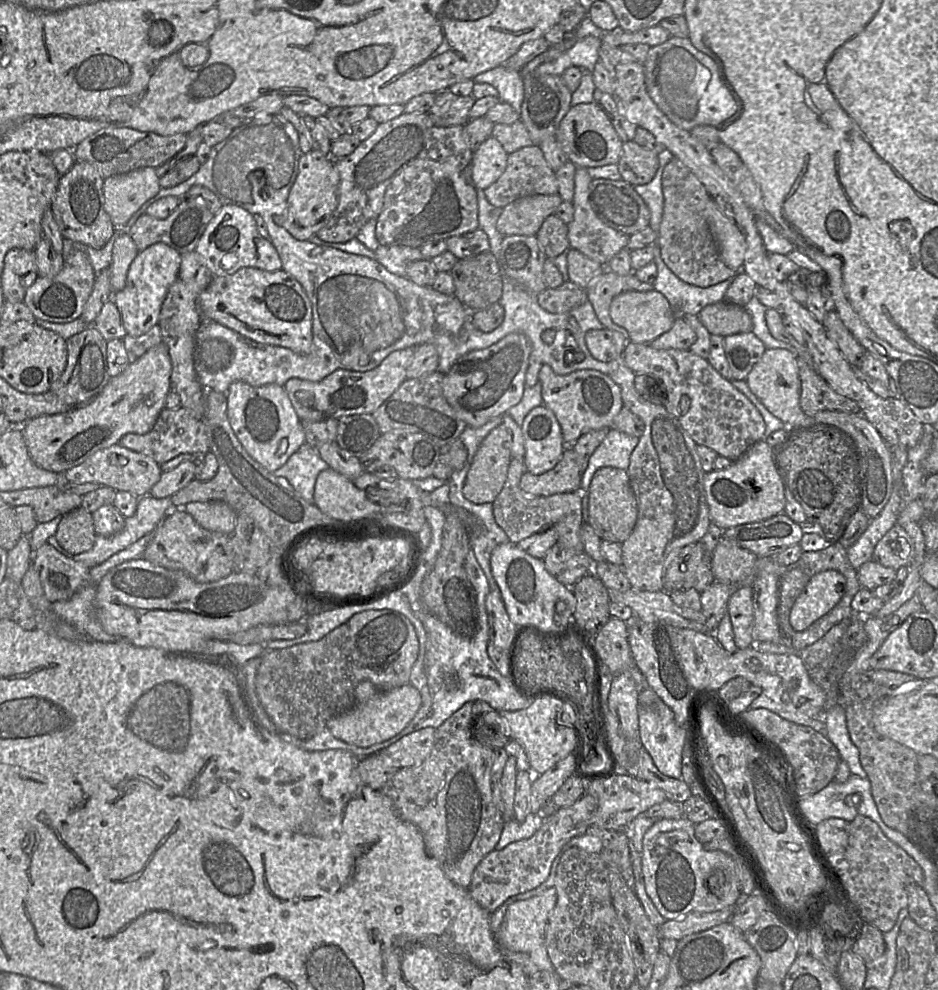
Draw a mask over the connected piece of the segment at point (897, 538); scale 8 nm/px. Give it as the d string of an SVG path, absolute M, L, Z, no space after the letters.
M895 524L878 541L871 559L897 570L908 566L913 561L914 553L912 538L900 525Z

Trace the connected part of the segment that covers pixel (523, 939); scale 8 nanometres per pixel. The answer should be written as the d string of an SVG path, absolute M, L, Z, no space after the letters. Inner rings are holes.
M551 887L540 895L516 901L509 906L497 933L499 945L511 952L526 953L539 970L554 971L545 946L548 919L557 902L557 890Z

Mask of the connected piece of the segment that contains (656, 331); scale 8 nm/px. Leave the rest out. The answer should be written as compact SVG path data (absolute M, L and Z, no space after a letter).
M656 290L617 296L609 314L616 325L627 331L628 339L637 344L650 344L669 331L677 316L665 296Z

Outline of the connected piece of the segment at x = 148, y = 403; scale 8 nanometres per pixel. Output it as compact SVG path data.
M160 342L130 362L119 375L112 377L90 402L63 413L38 416L13 427L22 430L29 455L36 465L63 473L83 463L97 451L119 444L125 434L148 433L165 408L171 391L171 372L168 347Z

